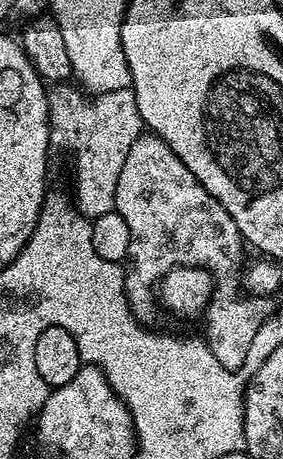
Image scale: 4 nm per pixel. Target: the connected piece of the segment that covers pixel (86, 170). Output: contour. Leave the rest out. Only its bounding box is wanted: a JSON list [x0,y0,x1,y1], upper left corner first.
[46,83,145,219]

